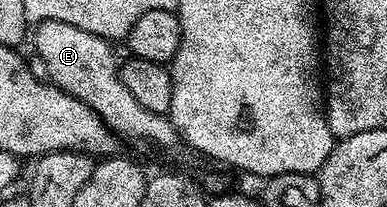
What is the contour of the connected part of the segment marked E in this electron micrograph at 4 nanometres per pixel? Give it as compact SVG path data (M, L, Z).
M58 20L41 22L35 30L34 54L46 60L47 81L53 86L82 100L82 104L90 107L121 139L153 142L164 150L178 142L178 135L171 121L165 115L142 108L142 104L134 100L130 88L122 84L116 54L108 47L111 46L109 39L94 36L94 32L82 32L82 28L74 28L74 24L62 24Z

